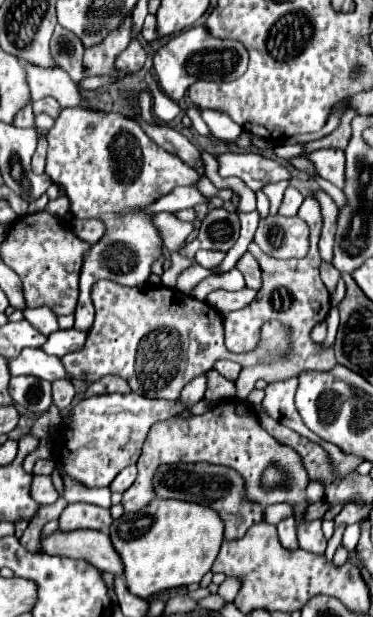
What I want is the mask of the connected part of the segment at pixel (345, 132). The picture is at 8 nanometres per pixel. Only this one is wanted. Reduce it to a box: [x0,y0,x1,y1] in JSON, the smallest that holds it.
[301,110,357,158]

